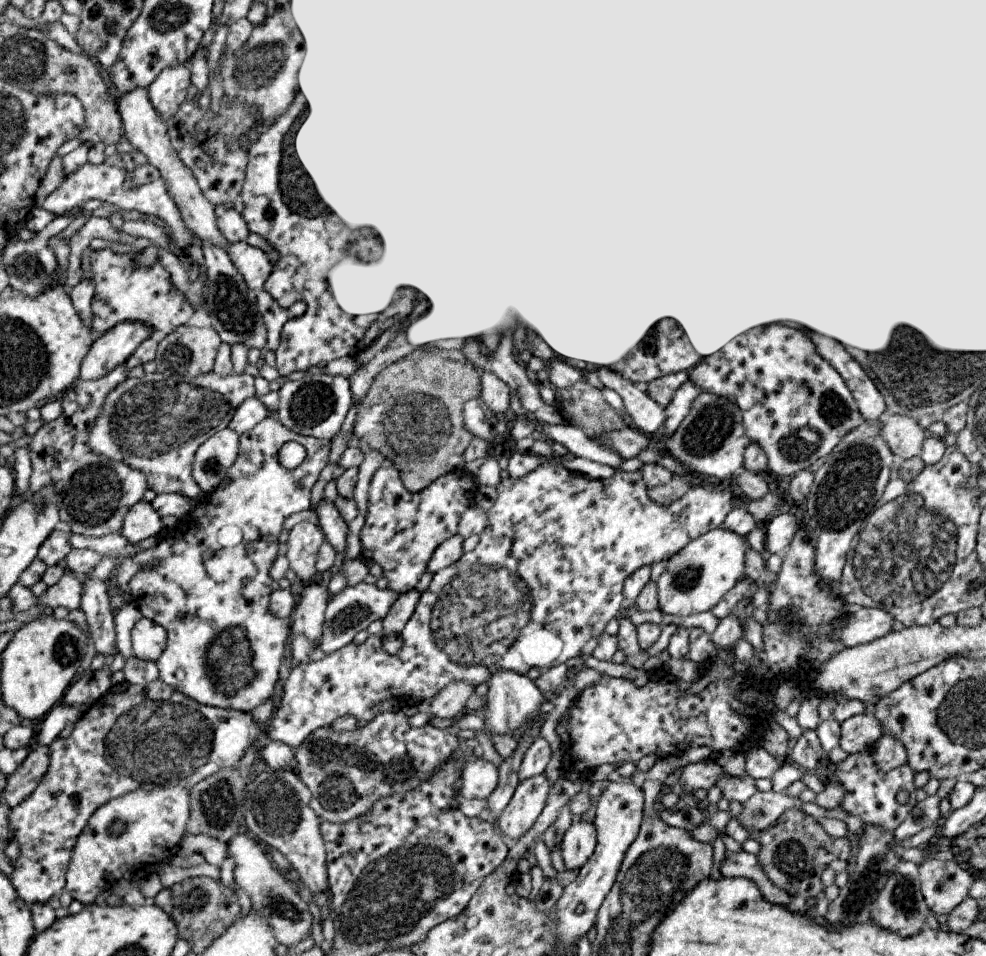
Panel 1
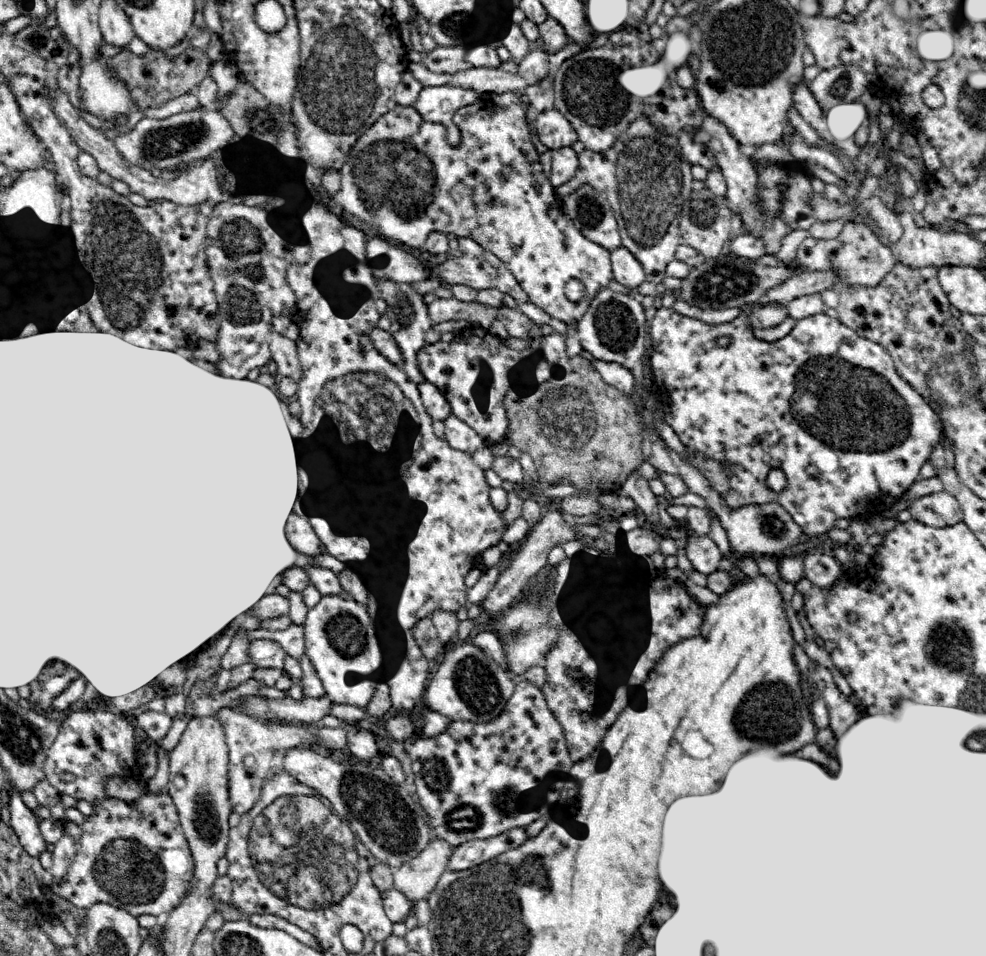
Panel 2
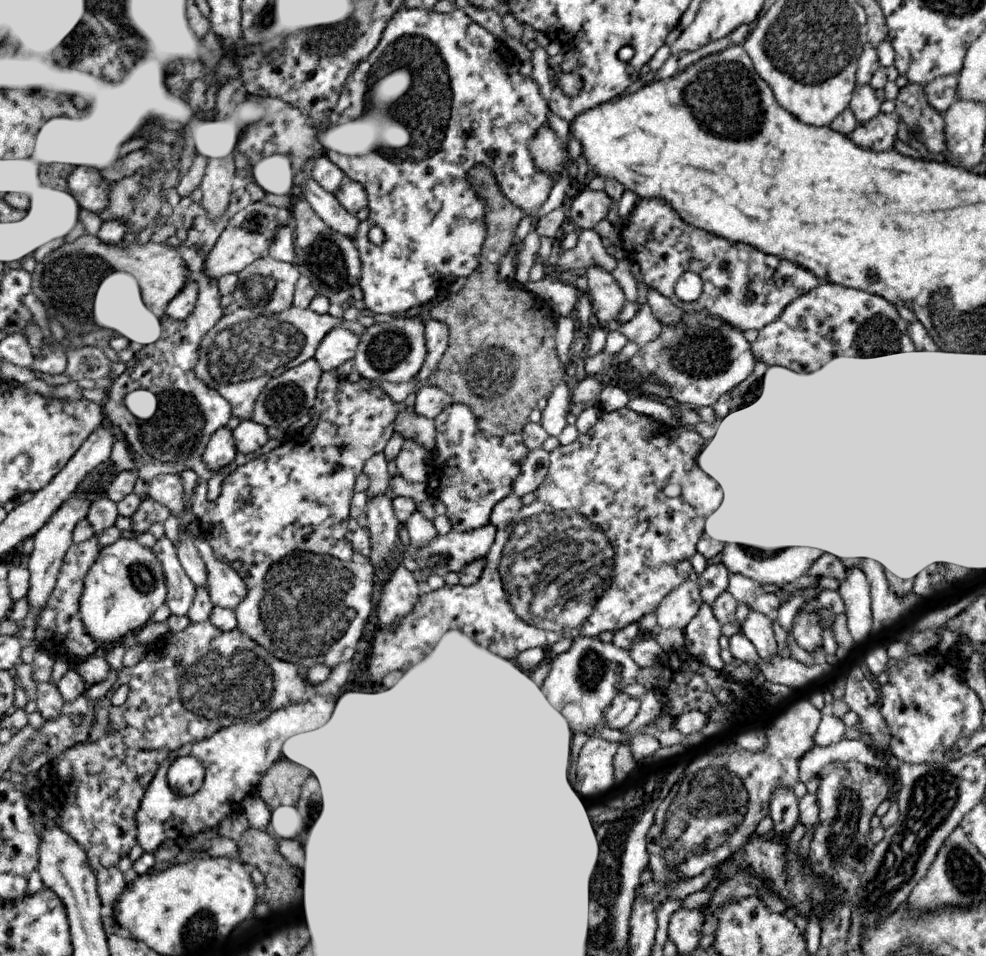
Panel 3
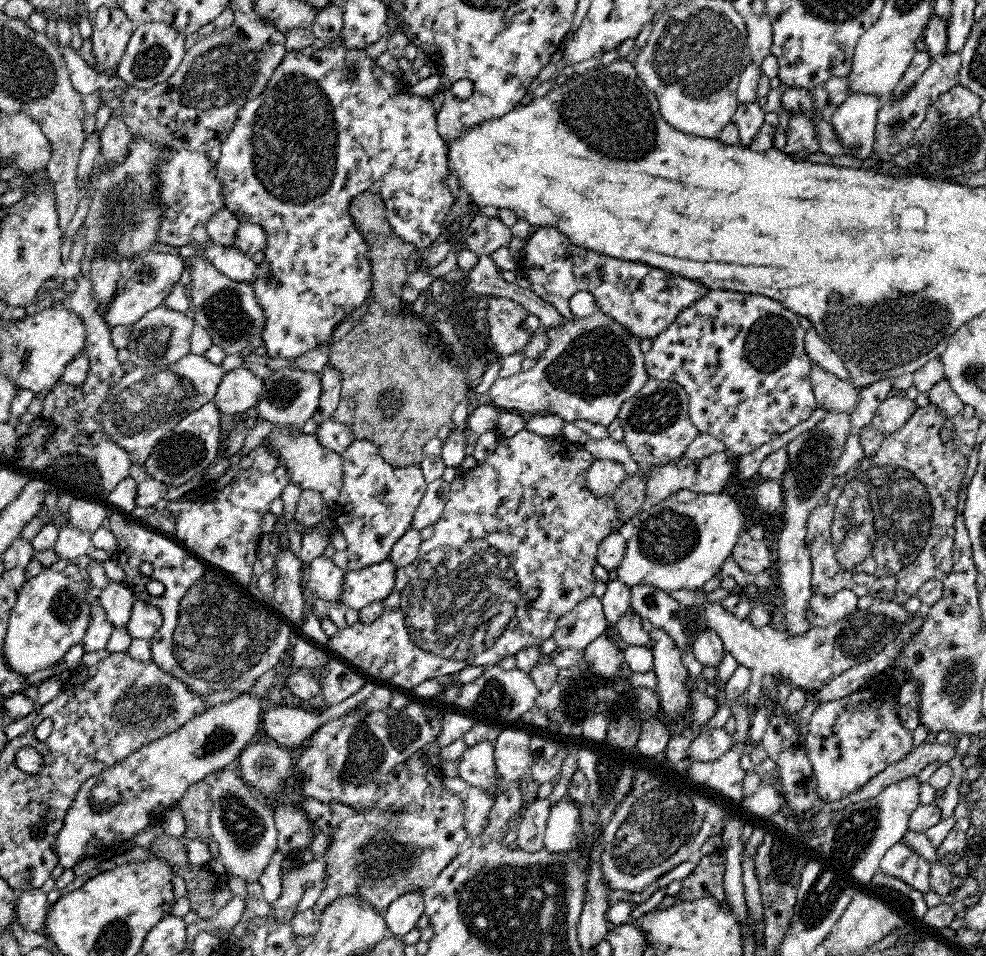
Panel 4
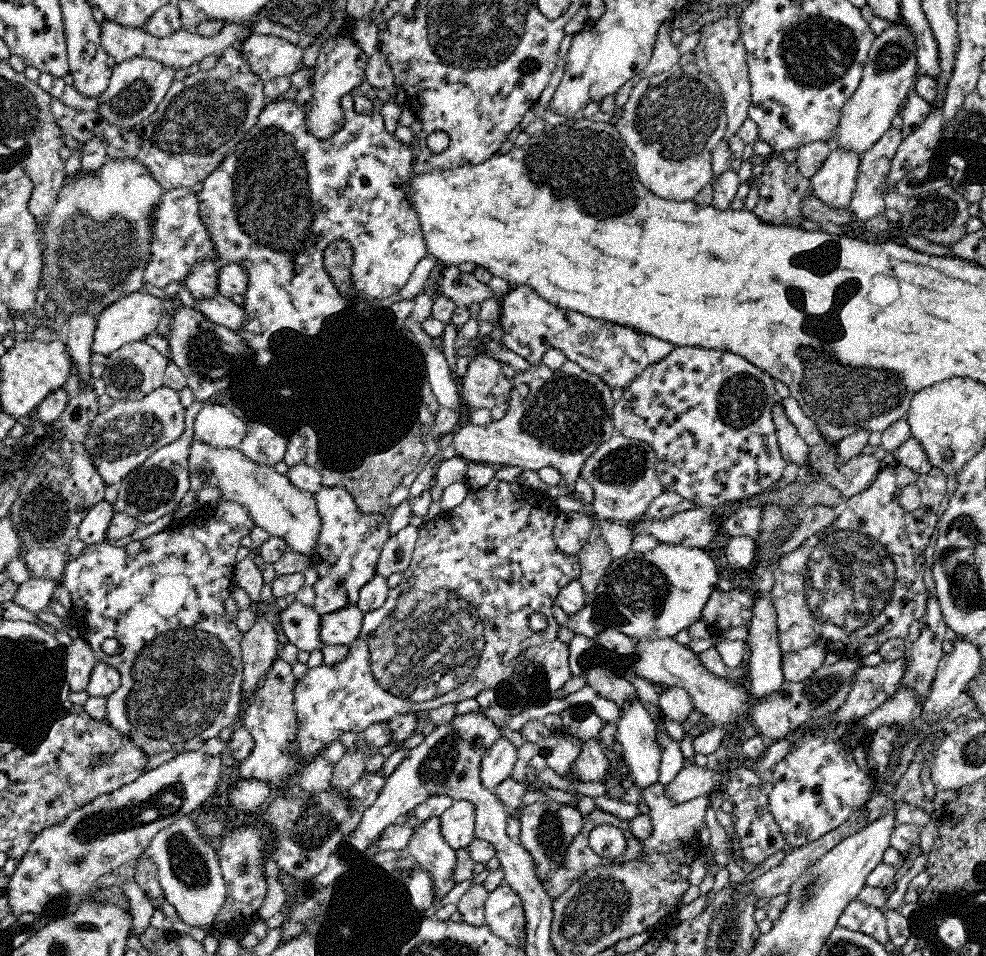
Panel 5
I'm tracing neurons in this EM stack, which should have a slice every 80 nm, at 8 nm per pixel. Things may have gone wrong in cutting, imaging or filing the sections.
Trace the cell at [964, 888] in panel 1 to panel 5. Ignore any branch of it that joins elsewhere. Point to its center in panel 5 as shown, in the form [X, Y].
[866, 919]

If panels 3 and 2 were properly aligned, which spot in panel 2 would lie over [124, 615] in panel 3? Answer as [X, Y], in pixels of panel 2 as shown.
[429, 0]

